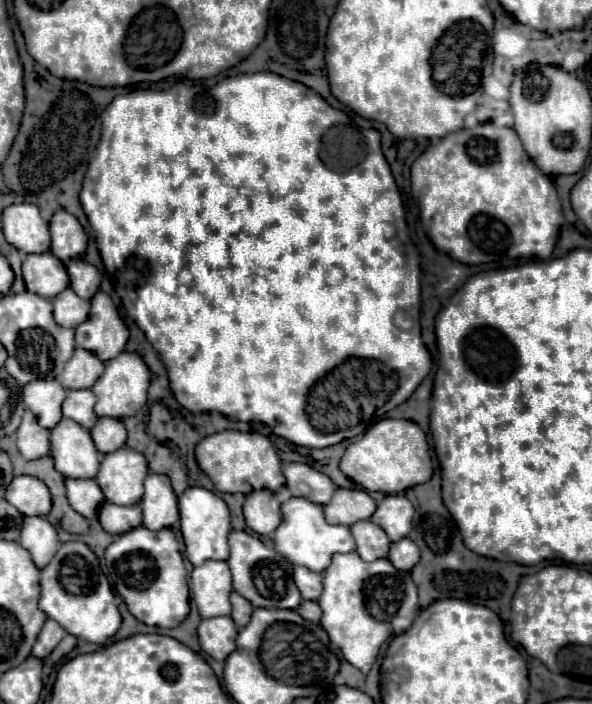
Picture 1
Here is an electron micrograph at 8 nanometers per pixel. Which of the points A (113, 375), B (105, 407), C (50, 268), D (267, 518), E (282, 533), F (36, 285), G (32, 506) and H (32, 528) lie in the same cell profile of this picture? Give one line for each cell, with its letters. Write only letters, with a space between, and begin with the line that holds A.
A B
C F
D
E
G
H

